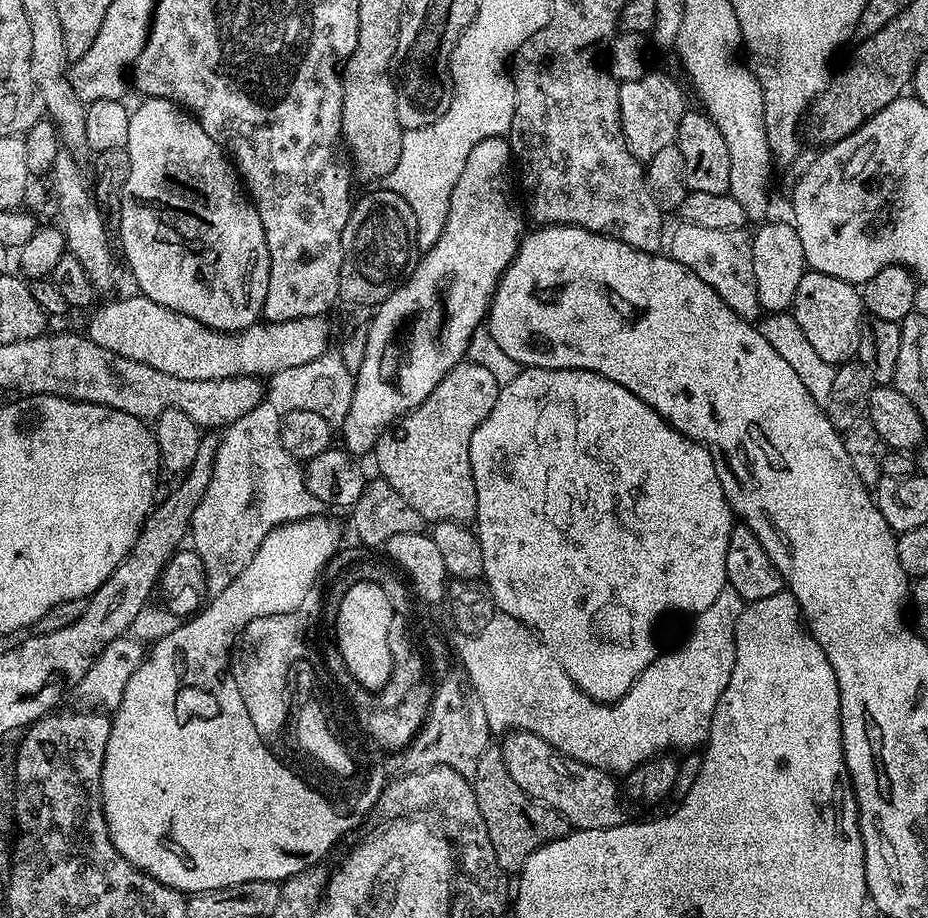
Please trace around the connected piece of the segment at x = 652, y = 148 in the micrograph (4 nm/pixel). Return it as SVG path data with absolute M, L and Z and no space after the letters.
M649 70L642 78L634 78L634 82L620 84L620 121L624 137L632 156L641 162L654 158L665 146L675 144L678 122L682 122L685 111L684 92L679 82L664 72Z

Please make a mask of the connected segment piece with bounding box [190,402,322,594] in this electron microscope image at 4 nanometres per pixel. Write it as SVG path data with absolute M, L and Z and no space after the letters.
M271 402L259 404L244 414L233 424L227 425L219 437L214 460L214 474L210 478L210 486L206 486L206 494L202 494L202 502L192 515L190 544L202 558L206 569L206 588L209 593L218 594L238 578L241 569L250 566L250 558L266 538L278 526L289 524L295 520L305 520L317 515L322 506L310 494L304 481L304 469L301 461L294 459L282 446L280 441L281 409L276 409Z

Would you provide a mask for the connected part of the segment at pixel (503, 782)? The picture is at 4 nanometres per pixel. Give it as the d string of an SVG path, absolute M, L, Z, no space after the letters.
M499 746L486 748L478 760L478 768L471 782L478 798L478 810L482 810L482 822L486 822L486 830L498 858L498 866L502 866L505 874L519 873L526 858L530 858L534 850L568 835L570 825L561 812L526 794L526 790L522 790L522 786L510 778L510 770L506 770L504 755Z

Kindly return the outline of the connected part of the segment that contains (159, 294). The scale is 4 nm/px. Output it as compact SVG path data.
M157 96L141 99L137 108L130 112L130 134L127 150L130 154L130 174L126 178L126 186L120 191L120 244L124 247L124 260L136 279L139 295L150 298L170 310L178 310L206 326L219 332L240 332L244 328L257 323L261 319L266 290L270 282L270 250L266 246L266 230L262 226L262 218L258 218L258 210L252 205L251 199L230 159L229 153L202 126L196 117L189 114L179 104L171 100L163 100Z

